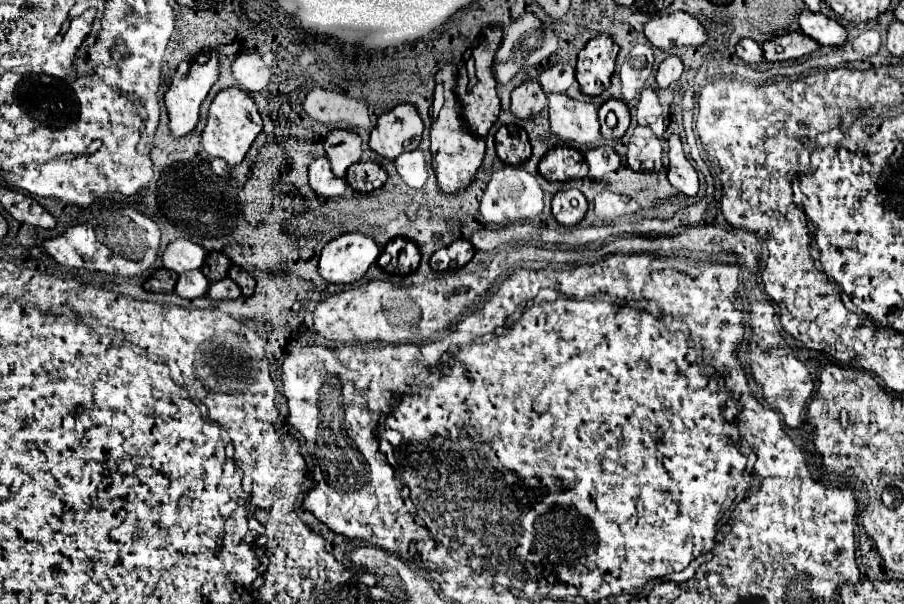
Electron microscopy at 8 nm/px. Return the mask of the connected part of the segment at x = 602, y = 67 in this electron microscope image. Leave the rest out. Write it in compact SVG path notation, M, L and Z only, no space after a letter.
M597 34L579 52L577 82L583 94L599 96L609 84L619 46L607 34Z

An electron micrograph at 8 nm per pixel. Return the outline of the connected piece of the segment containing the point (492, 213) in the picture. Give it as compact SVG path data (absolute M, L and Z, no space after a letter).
M505 164L501 170L491 174L487 188L483 192L483 198L481 198L479 210L489 224L497 224L497 226L533 220L543 210L543 190L537 182L537 178L533 174L529 174L527 170L523 170L523 166Z

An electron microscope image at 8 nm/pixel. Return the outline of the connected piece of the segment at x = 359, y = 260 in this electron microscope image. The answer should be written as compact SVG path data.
M345 232L331 240L319 258L319 274L333 284L353 284L377 260L381 248L361 232Z

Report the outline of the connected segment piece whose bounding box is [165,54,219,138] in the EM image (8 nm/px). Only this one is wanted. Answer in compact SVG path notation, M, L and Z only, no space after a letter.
M213 54L207 64L197 64L195 60L187 58L177 66L171 88L165 94L165 104L169 110L169 126L171 126L171 134L175 138L181 138L195 128L195 124L199 120L201 102L205 100L205 96L209 94L211 86L217 82L217 78L219 78L219 54Z

